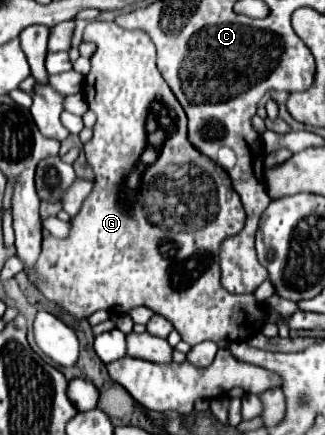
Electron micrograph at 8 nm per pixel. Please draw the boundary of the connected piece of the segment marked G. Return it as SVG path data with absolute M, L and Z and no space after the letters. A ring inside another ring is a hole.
M91 21L82 36L82 42L92 42L97 45L97 49L101 49L103 55L93 55L91 57L91 71L89 75L85 77L85 97L87 97L87 103L89 103L89 109L95 111L97 115L97 123L95 123L95 129L93 129L93 139L89 143L85 143L83 151L85 151L85 157L87 157L87 163L91 165L93 173L95 173L95 185L93 185L93 191L89 193L89 197L83 201L79 213L75 217L71 217L69 221L69 235L65 239L59 239L59 237L45 237L43 239L43 251L41 251L41 257L37 261L37 273L41 275L43 279L43 285L39 287L39 291L59 303L65 311L69 311L71 315L75 317L89 317L91 313L99 311L99 309L105 309L109 313L129 313L133 307L137 305L145 305L149 307L153 313L159 313L163 315L167 321L173 323L175 331L181 335L181 339L185 343L189 343L191 347L201 343L201 341L221 341L221 339L227 339L227 341L247 341L249 337L257 335L265 323L265 305L257 305L255 297L253 295L243 295L243 297L237 297L237 295L231 295L227 293L221 283L219 283L219 243L225 239L225 237L231 237L231 235L237 235L243 225L245 225L245 211L243 211L243 205L239 201L239 195L235 193L235 189L231 187L231 179L227 175L225 169L221 169L217 163L213 163L209 157L201 155L187 139L187 115L183 111L183 107L179 105L179 101L175 99L173 91L169 89L169 85L165 83L163 75L157 71L156 65L156 48L153 47L153 41L149 39L149 35L145 35L145 31L129 31L131 27L133 29L141 27L135 27L137 21L127 21L127 27L119 27L113 21ZM153 117L153 131L149 131L149 125L147 125L147 119ZM153 133L161 133L161 137L165 137L165 141L161 143L159 151L157 151L157 161L153 165L143 165L141 163L141 155L143 151L149 147L149 137ZM183 181L187 181L187 199L179 199L181 195L175 193L171 197L169 191L171 191L171 185L175 187L175 191L183 191L179 189L183 185Z

